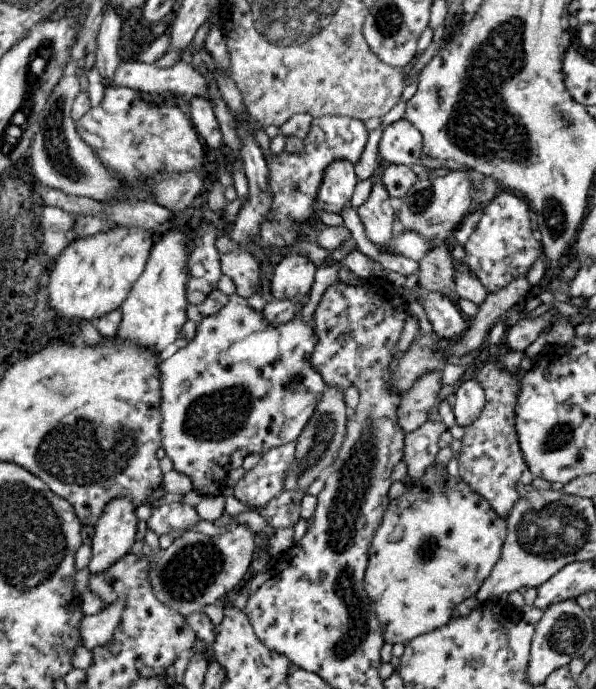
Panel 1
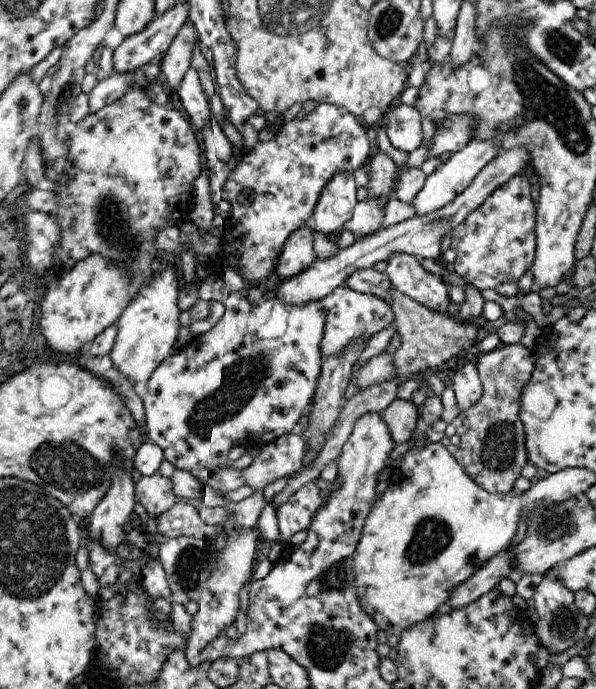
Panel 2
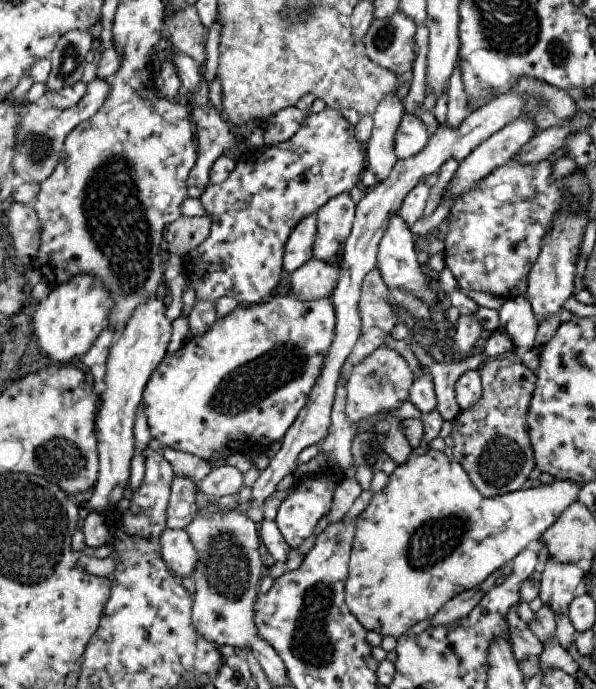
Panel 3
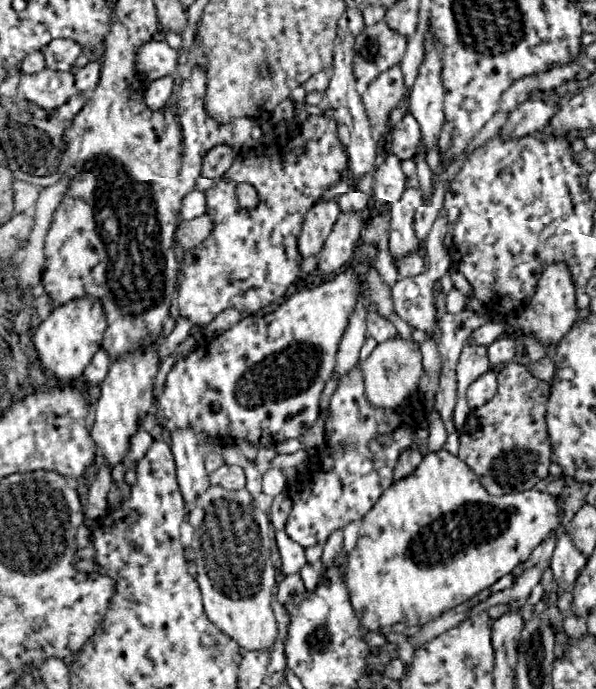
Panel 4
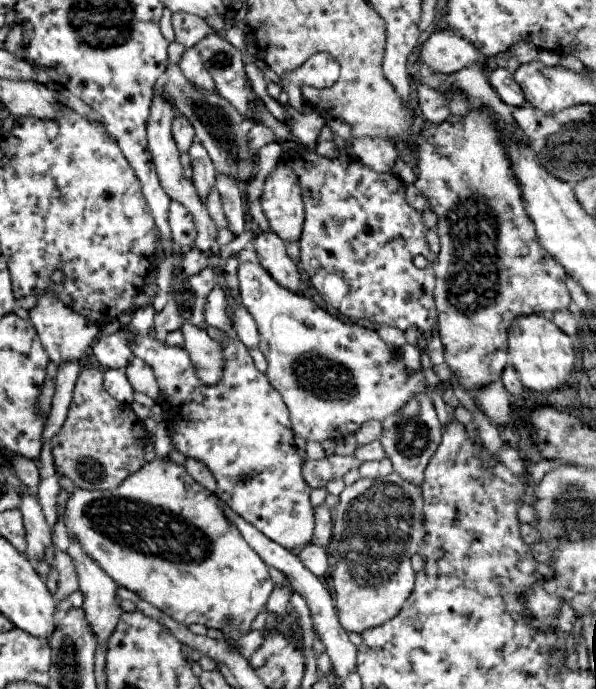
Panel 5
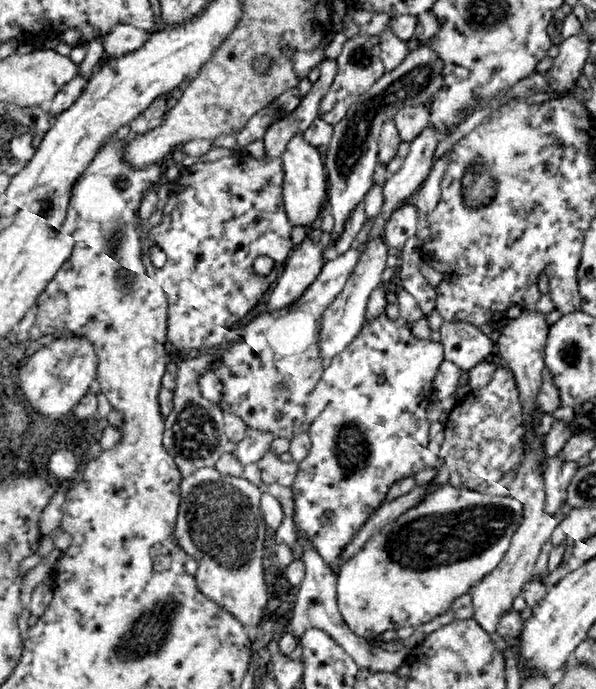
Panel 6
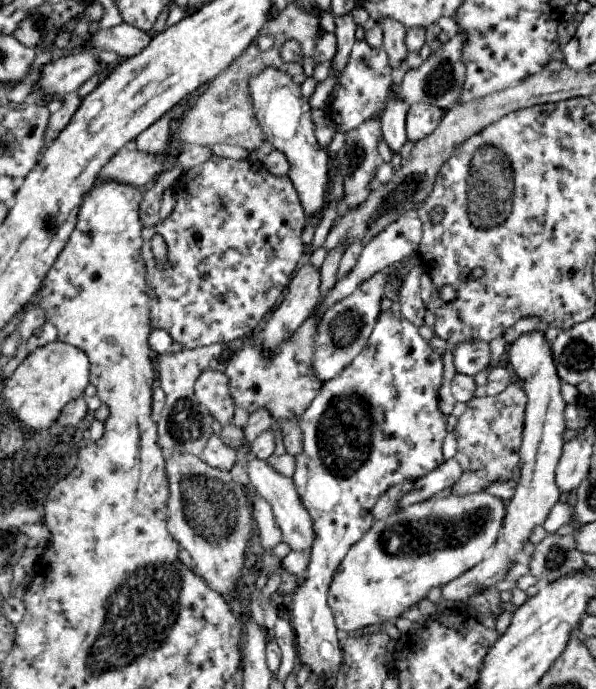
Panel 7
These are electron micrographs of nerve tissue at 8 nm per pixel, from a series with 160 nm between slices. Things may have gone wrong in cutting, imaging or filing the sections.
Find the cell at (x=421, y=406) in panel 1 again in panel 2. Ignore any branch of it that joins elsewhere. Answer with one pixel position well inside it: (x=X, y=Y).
(x=401, y=416)

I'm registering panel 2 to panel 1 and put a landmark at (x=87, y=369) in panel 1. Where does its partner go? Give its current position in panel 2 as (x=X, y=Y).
(x=87, y=377)

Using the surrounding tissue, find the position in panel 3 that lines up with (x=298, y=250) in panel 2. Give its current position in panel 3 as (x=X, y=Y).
(x=298, y=258)

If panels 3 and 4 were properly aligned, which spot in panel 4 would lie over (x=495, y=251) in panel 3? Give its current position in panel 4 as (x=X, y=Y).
(x=504, y=252)

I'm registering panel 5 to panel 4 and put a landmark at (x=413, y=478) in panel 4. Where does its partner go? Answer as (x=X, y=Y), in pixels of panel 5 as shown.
(x=191, y=477)

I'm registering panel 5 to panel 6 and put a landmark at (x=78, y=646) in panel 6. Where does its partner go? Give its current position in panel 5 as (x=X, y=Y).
(x=526, y=641)

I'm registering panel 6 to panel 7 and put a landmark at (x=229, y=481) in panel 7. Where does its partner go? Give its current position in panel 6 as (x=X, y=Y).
(x=238, y=486)

